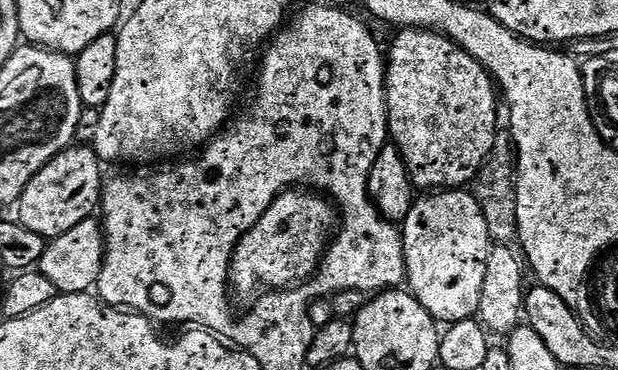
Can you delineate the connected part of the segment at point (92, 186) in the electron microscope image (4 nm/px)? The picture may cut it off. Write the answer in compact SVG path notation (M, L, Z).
M75 144L61 150L24 188L17 203L19 225L50 240L69 232L69 228L77 228L77 224L92 217L100 205L101 191L105 185L105 178L99 175L99 166L101 159L90 145Z

